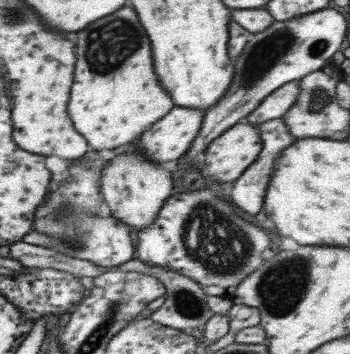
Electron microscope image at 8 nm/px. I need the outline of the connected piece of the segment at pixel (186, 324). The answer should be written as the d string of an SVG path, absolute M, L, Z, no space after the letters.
M130 260L130 262L122 264L116 270L120 270L120 272L126 272L126 270L148 272L148 276L154 276L156 280L162 282L162 286L164 286L164 304L150 314L150 320L154 320L158 324L164 324L168 328L178 328L178 330L184 332L186 328L192 328L194 330L198 326L204 326L210 318L214 318L214 314L210 312L208 302L206 302L208 296L202 292L202 288L194 280L190 280L190 278L178 274L178 272L172 272L172 270L166 272L166 270L160 270L160 266L150 266L150 264L144 264L140 260Z

